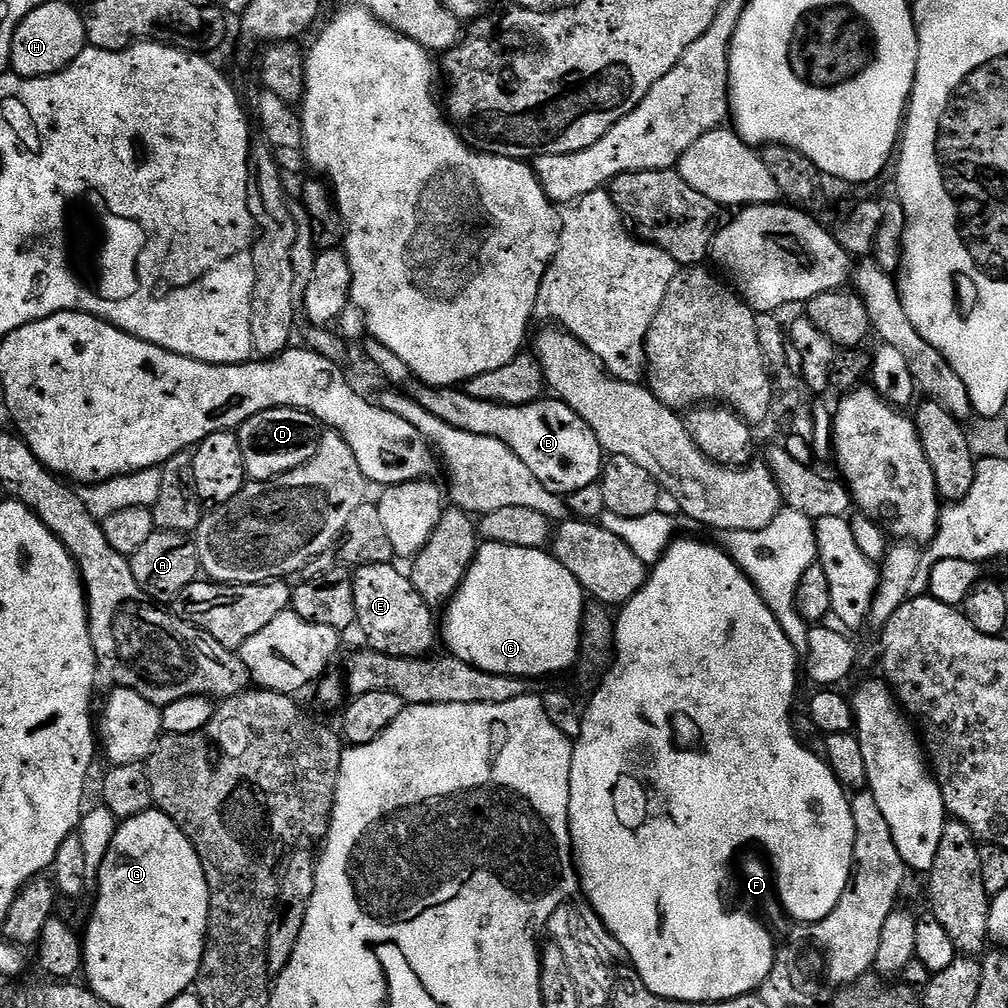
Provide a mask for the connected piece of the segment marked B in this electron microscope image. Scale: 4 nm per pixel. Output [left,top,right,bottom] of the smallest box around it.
[410,382,606,492]

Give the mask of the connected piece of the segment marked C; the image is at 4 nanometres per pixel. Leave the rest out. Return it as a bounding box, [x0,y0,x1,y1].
[442,543,586,678]

